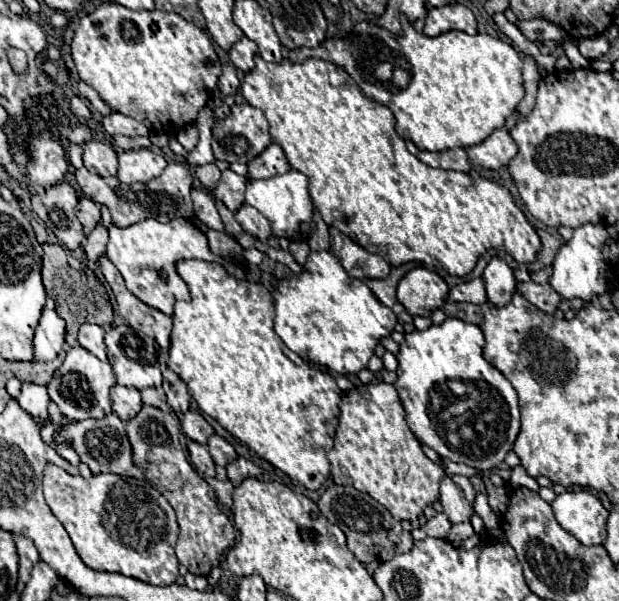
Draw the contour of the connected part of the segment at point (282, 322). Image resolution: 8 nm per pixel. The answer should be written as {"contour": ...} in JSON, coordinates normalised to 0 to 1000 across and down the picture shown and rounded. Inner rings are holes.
{"contour":[[[502,418],[493,451],[451,468],[441,498],[444,554],[457,571],[483,594],[554,624],[590,614],[612,564],[628,561],[641,541],[638,521],[612,504],[583,464],[564,461],[548,431],[532,418]]]}

